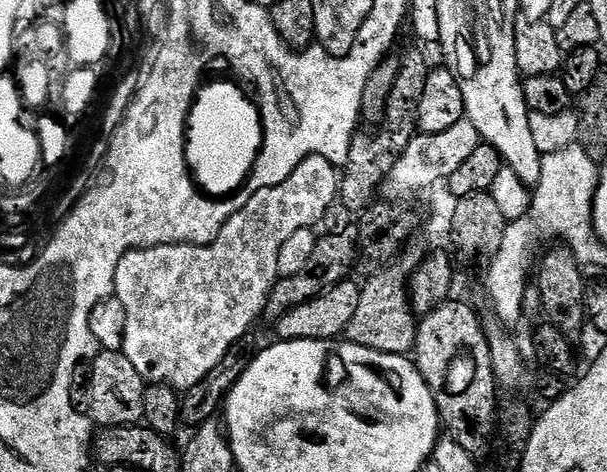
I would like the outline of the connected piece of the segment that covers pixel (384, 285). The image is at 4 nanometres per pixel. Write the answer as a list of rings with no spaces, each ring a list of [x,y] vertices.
[[[406,249],[384,271],[378,271],[364,280],[359,309],[355,309],[355,317],[351,317],[351,325],[347,325],[345,330],[344,338],[348,342],[388,355],[408,356],[416,348],[419,319],[410,303],[410,279],[422,260],[422,252]]]

